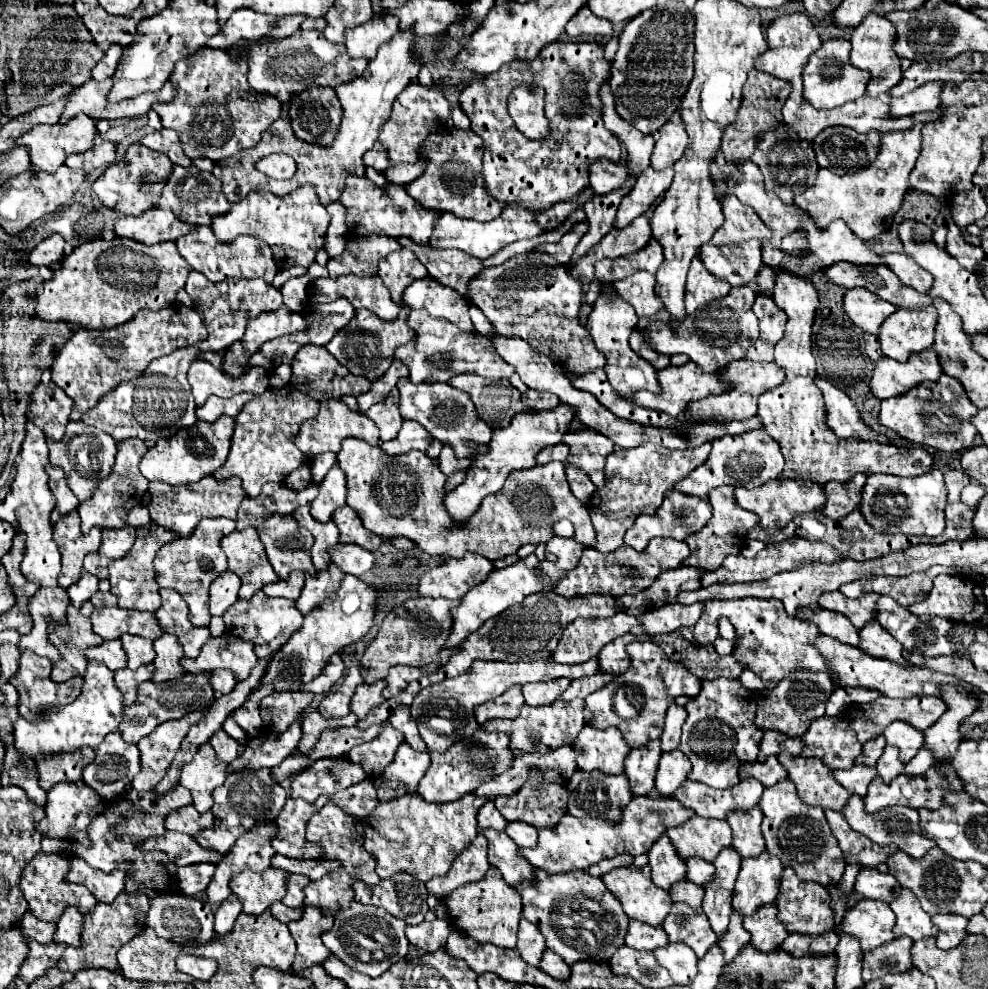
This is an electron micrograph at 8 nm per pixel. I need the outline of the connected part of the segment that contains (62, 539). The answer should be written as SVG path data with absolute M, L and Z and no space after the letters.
M74 511L56 523L54 541L62 553L62 573L58 577L58 585L68 589L80 579L84 557L88 553L96 553L100 547L100 529L92 529L88 535L84 535L80 531L80 517Z

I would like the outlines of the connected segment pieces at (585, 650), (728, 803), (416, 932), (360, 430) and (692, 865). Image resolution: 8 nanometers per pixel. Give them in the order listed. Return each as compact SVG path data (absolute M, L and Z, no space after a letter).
M616 613L608 619L576 619L564 629L554 651L554 661L574 665L598 657L608 641L626 635L634 625L636 617L626 613Z
M744 779L728 789L712 789L696 781L684 781L680 789L672 793L684 807L692 809L700 817L726 819L730 811L752 809L762 797L764 785L756 779Z
M444 919L424 921L414 927L406 927L408 941L424 951L436 951L438 947L446 945L446 939L450 935L450 923Z
M328 399L328 401L320 401L320 413L318 413L316 419L306 421L306 423L300 425L300 431L298 431L294 441L296 441L296 447L306 457L312 457L312 455L320 455L320 453L326 453L326 451L338 453L340 451L340 441L346 439L346 437L356 437L356 439L368 441L370 445L380 443L376 425L364 413L350 411L340 399Z
M690 857L686 861L688 865L688 881L696 883L696 885L706 885L708 881L712 881L714 877L714 865L704 861L704 859L698 859L698 857Z

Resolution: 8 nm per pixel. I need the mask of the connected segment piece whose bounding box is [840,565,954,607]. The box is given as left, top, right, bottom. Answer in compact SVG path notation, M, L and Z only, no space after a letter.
M936 565L924 573L912 573L908 577L864 577L860 581L842 585L840 593L850 599L858 599L860 595L874 591L880 595L890 595L902 607L910 607L928 597L932 589L932 581L940 573L954 575L954 571L950 571L948 567Z

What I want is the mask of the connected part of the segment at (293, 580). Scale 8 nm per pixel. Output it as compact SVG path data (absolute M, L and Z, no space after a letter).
M294 571L288 579L280 579L272 585L264 585L264 593L268 597L286 597L286 599L298 599L300 597L300 591L304 587L304 573L302 571Z

